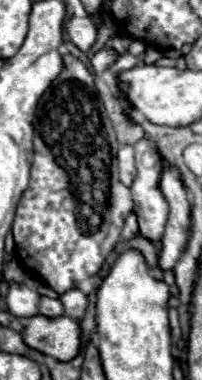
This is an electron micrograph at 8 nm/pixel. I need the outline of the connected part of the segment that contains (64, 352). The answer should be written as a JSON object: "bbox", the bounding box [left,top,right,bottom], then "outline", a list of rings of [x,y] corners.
{"bbox":[24,315,80,361],"outline":[[[34,315],[28,319],[28,325],[24,327],[24,343],[30,349],[36,349],[44,355],[50,355],[58,361],[70,361],[80,349],[80,325],[78,325],[78,321],[74,321],[66,315],[60,315],[54,319],[44,317],[44,315]]]}

